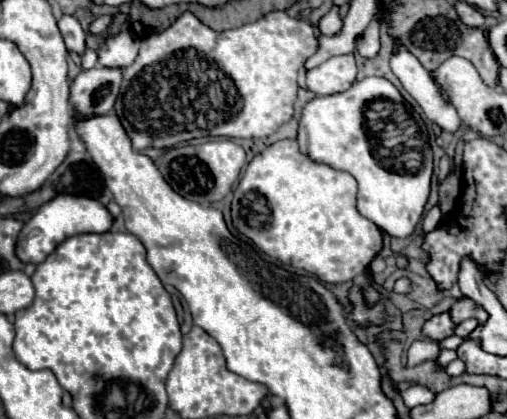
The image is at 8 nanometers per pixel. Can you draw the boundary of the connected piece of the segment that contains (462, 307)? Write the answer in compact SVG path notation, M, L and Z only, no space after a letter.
M459 299L459 301L451 307L451 311L449 312L456 325L473 317L477 319L477 321L485 321L485 319L487 319L485 311L481 311L481 307L477 307L471 299Z

